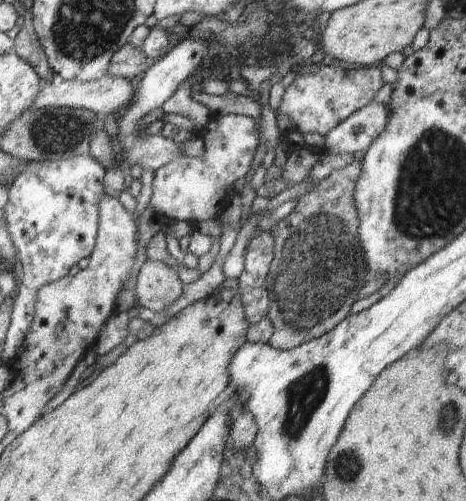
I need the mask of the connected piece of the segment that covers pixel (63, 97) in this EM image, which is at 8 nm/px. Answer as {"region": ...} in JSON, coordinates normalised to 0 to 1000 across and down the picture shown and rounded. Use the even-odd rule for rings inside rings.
{"region":[[[225,148],[206,160],[193,164],[167,164],[165,160],[116,160],[114,166],[101,166],[90,182],[79,188],[73,210],[67,216],[86,220],[109,216],[157,216],[172,220],[191,220],[208,230],[247,226],[255,218],[268,218],[288,198],[292,162],[260,152],[232,152]]]}

